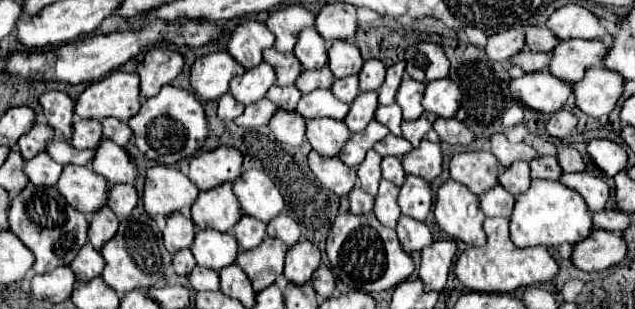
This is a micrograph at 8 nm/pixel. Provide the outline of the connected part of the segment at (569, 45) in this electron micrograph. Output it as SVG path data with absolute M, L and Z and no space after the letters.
M562 40L556 46L556 50L552 52L554 58L552 58L548 70L564 82L578 82L584 78L584 72L590 66L602 62L602 58L606 56L606 50L610 50L610 42L606 42L606 40Z

